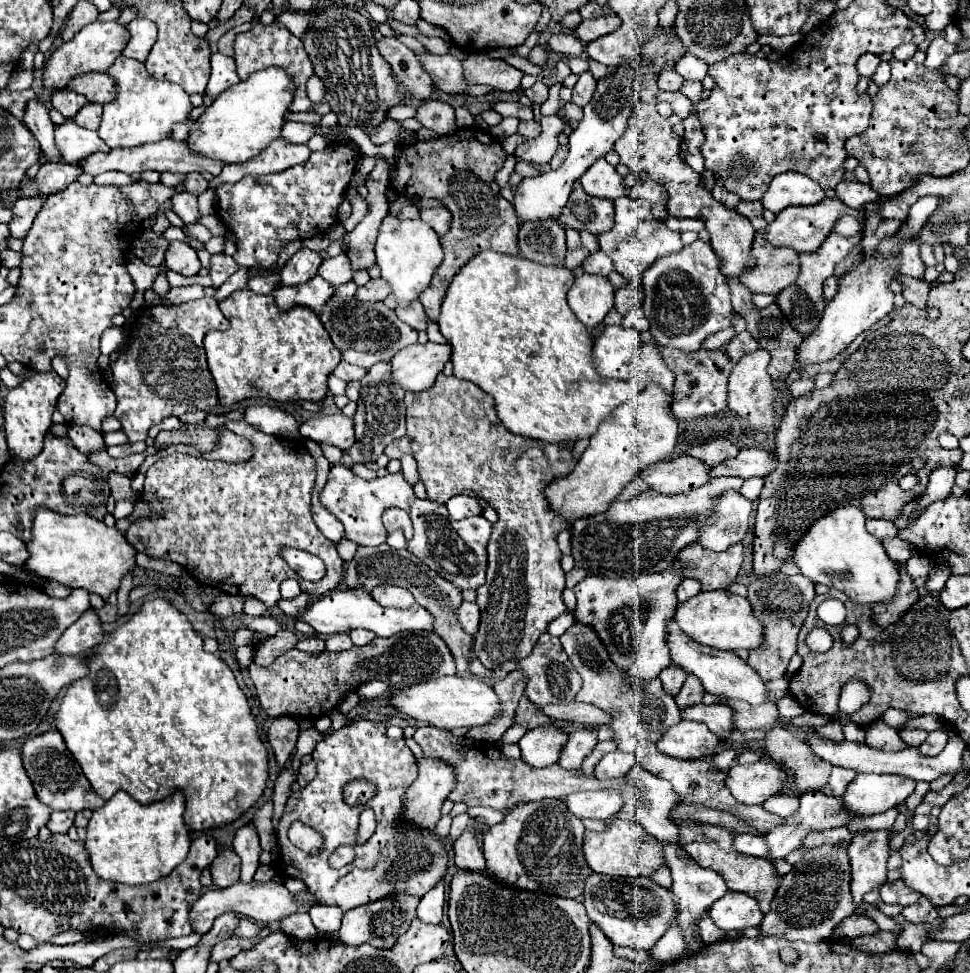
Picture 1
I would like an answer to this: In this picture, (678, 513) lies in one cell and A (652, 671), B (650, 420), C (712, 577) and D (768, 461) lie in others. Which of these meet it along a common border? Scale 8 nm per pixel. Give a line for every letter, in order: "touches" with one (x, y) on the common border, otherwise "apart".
A: touches (632, 577)
B: touches (595, 513)
C: touches (683, 548)
D: touches (728, 476)

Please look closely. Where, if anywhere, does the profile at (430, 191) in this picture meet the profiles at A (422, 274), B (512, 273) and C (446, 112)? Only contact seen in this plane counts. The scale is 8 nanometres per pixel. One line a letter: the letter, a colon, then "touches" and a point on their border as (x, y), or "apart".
A: touches (435, 268)
B: touches (463, 265)
C: touches (447, 134)

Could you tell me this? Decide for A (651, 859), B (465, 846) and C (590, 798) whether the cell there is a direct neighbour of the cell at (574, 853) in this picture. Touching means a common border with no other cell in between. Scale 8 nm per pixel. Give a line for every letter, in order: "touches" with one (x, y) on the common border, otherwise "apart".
A: touches (583, 854)
B: touches (482, 851)
C: touches (570, 811)

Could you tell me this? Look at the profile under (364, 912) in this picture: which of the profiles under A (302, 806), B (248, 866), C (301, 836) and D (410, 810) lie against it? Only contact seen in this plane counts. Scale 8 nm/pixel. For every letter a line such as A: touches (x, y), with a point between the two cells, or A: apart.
A: touches (382, 899)
B: apart
C: apart
D: apart

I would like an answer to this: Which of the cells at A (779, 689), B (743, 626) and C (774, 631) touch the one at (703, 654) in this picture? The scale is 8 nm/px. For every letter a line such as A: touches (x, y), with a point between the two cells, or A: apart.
A: touches (767, 691)
B: touches (697, 641)
C: touches (756, 671)

